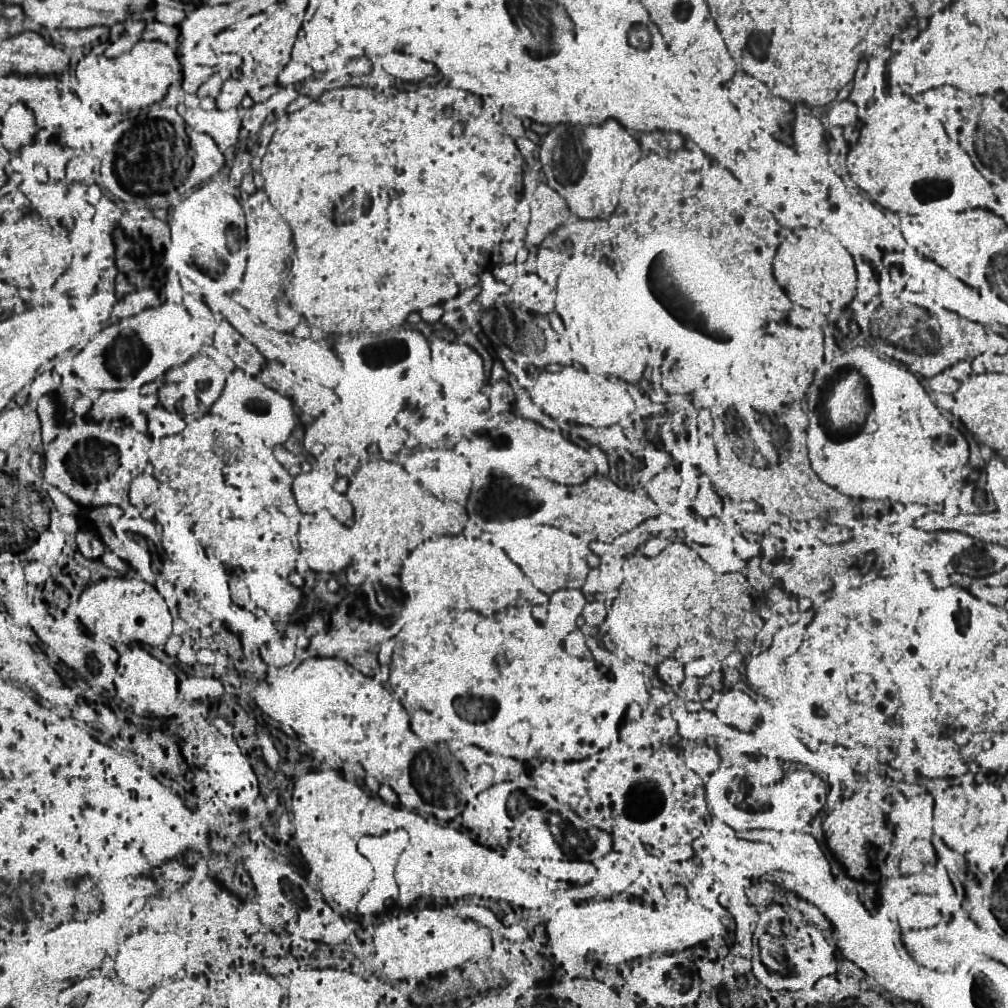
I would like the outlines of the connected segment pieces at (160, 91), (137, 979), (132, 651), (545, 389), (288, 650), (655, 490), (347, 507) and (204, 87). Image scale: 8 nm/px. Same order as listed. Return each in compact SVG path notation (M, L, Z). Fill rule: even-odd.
M139 40L129 52L117 58L87 54L79 60L85 66L83 76L77 80L75 92L83 104L97 104L103 112L127 112L131 108L145 108L163 98L167 88L177 80L179 58L171 44L157 40Z
M145 928L145 930L133 932L121 944L115 962L117 962L115 970L123 982L137 984L139 988L149 988L149 986L159 984L183 970L183 966L187 962L187 946L185 946L185 940L173 930L155 932L151 928Z
M133 646L121 654L121 660L117 664L115 692L117 698L121 698L129 706L143 706L155 714L165 714L169 706L177 700L177 674L173 668L157 660L145 648Z
M563 368L561 372L539 372L533 380L533 386L527 388L529 400L537 404L545 414L555 418L561 424L587 424L595 428L607 428L635 410L631 394L621 386L619 380L607 378L601 374L589 374L583 368Z
M281 636L273 642L267 642L261 646L261 656L267 664L287 666L295 660L295 640L289 636Z
M673 466L665 468L663 472L659 472L657 476L651 478L651 482L645 486L645 490L651 494L651 498L655 500L669 500L675 502L677 500L677 490L681 484L681 476L677 474L677 470Z
M329 490L327 496L325 496L325 508L327 508L341 524L353 526L353 522L355 522L353 506L351 506L351 502L349 502L343 494L339 494L339 492L335 492L335 490Z
M213 74L207 82L201 84L201 88L197 90L197 96L201 96L201 98L207 98L207 96L215 98L219 94L219 90L221 90L221 78L217 74Z

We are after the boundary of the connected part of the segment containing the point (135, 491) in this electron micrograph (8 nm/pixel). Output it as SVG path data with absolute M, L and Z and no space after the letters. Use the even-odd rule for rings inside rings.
M141 474L131 482L129 500L139 510L145 510L151 504L159 502L159 480L149 474Z

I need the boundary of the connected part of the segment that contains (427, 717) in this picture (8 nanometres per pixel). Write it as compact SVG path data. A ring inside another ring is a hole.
M417 710L411 716L411 732L415 732L415 736L419 736L425 744L435 744L453 736L453 732L427 710Z

